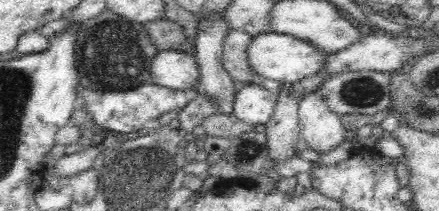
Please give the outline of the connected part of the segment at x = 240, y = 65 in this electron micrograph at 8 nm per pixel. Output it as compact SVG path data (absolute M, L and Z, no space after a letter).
M235 28L230 29L226 33L223 44L224 52L221 59L224 70L228 71L235 85L238 82L252 80L252 76L254 75L247 55L252 37L254 36Z

